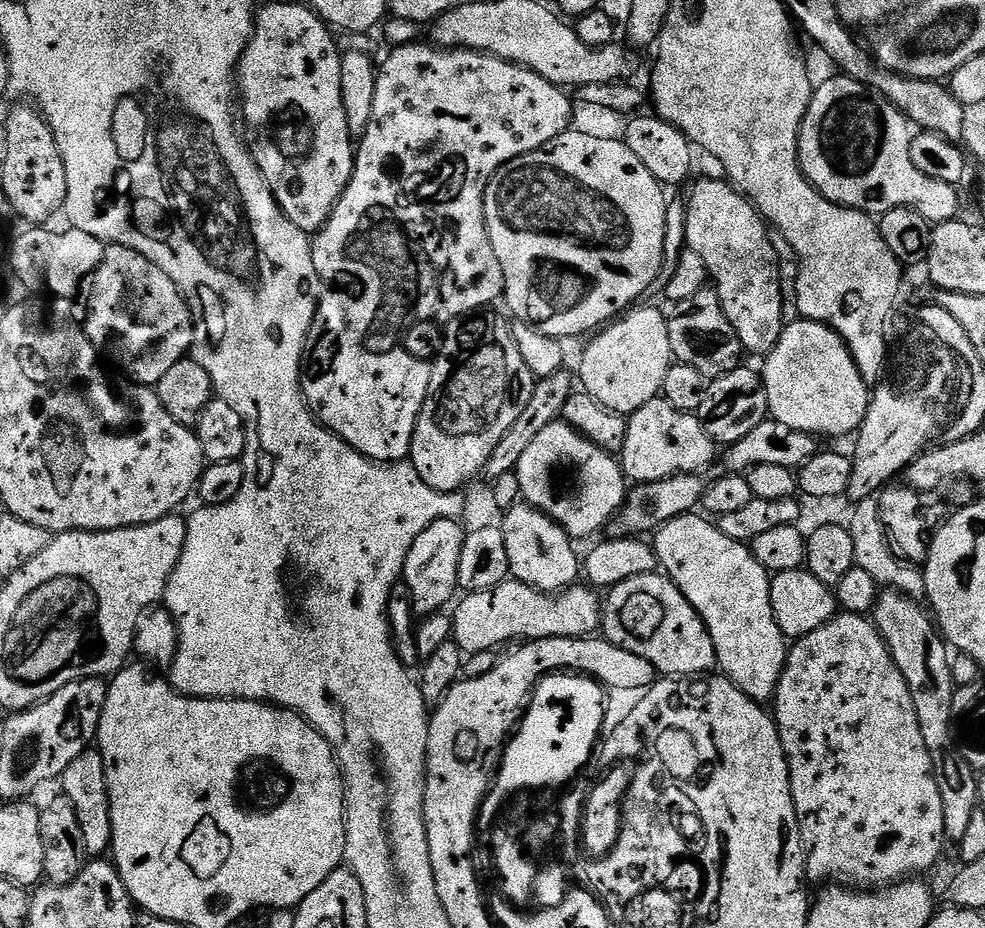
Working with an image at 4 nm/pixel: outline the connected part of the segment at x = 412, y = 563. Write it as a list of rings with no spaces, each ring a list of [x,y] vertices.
[[[459,519],[436,520],[429,528],[422,530],[422,534],[418,534],[418,538],[406,558],[402,580],[403,583],[408,583],[408,588],[412,591],[412,608],[417,612],[417,617],[423,618],[432,612],[447,609],[449,607],[447,604],[453,603],[452,595],[458,592],[458,562],[462,558],[462,546],[466,535],[466,528],[463,528],[460,523]]]

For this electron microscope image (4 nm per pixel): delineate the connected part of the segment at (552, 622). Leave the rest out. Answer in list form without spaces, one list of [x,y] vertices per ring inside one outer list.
[[[511,578],[503,580],[498,586],[488,588],[485,592],[469,592],[460,605],[455,605],[456,612],[452,616],[452,634],[456,645],[465,654],[474,652],[490,652],[499,649],[499,644],[507,640],[527,642],[529,640],[549,640],[550,638],[588,638],[602,624],[602,600],[591,587],[573,586],[563,592],[549,594],[537,588],[526,586],[521,580]]]

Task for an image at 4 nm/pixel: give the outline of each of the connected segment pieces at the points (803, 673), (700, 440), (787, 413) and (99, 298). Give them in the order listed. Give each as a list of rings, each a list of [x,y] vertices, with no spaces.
[[[844,612],[832,617],[828,623],[823,624],[818,630],[814,630],[810,634],[806,634],[801,640],[795,641],[789,647],[788,661],[784,663],[784,669],[780,675],[780,681],[776,687],[774,697],[774,705],[776,704],[776,712],[774,711],[774,719],[776,721],[776,729],[780,731],[782,738],[782,746],[785,754],[788,755],[788,769],[790,770],[790,790],[794,798],[794,810],[798,818],[798,826],[800,827],[800,840],[804,843],[804,851],[806,853],[806,876],[809,881],[812,880],[828,880],[824,882],[835,882],[840,886],[855,886],[860,890],[879,890],[900,883],[901,880],[919,877],[920,872],[928,872],[940,860],[940,855],[946,851],[944,843],[944,826],[942,824],[942,794],[938,794],[938,782],[934,774],[934,766],[930,762],[930,750],[926,750],[926,742],[922,739],[922,726],[918,726],[918,714],[914,710],[914,698],[910,698],[910,686],[906,686],[906,678],[902,678],[902,670],[898,670],[898,666],[894,662],[894,658],[890,654],[890,650],[886,646],[886,642],[881,638],[880,631],[875,623],[868,616],[855,616],[852,612]]]
[[[657,398],[646,402],[646,406],[628,416],[622,467],[629,481],[649,484],[687,472],[700,474],[715,456],[717,459],[717,445],[712,443],[704,427],[700,425],[699,415],[674,410],[674,406],[670,406],[666,399]]]
[[[803,318],[792,324],[785,324],[784,332],[778,338],[774,350],[763,357],[762,364],[768,415],[771,419],[782,422],[782,426],[790,426],[790,430],[802,430],[817,438],[848,435],[851,437],[865,427],[870,386],[862,378],[850,350],[844,345],[844,340],[833,328]]]
[[[121,244],[107,245],[102,254],[102,262],[98,262],[98,266],[83,282],[83,296],[85,312],[84,316],[82,312],[82,323],[84,325],[84,333],[88,335],[90,342],[96,347],[97,353],[103,354],[105,357],[108,355],[121,368],[119,371],[127,379],[131,380],[133,384],[154,386],[174,367],[174,362],[185,359],[191,353],[192,339],[194,338],[194,322],[192,321],[192,312],[188,309],[188,301],[185,300],[184,294],[178,290],[178,286],[174,286],[174,282],[170,282],[168,275],[163,270],[158,270],[158,266],[154,266],[154,262],[150,262],[150,258],[142,258],[142,254],[138,254],[138,250],[130,250],[130,246],[122,246]]]

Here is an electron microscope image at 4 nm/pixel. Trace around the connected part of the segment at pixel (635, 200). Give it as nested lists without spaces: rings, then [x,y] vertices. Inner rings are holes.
[[[576,131],[563,132],[545,148],[539,148],[502,165],[486,186],[484,195],[484,224],[488,227],[490,246],[494,246],[494,254],[504,275],[503,299],[508,300],[508,308],[516,315],[515,319],[519,323],[533,324],[542,334],[557,338],[580,336],[583,332],[595,333],[601,326],[627,313],[641,299],[663,264],[663,239],[666,238],[667,208],[670,201],[668,196],[664,197],[665,185],[656,181],[654,174],[650,174],[650,170],[646,170],[646,166],[642,166],[642,162],[638,162],[634,154],[630,154],[623,139],[607,140],[604,136],[591,136],[588,132]]]

